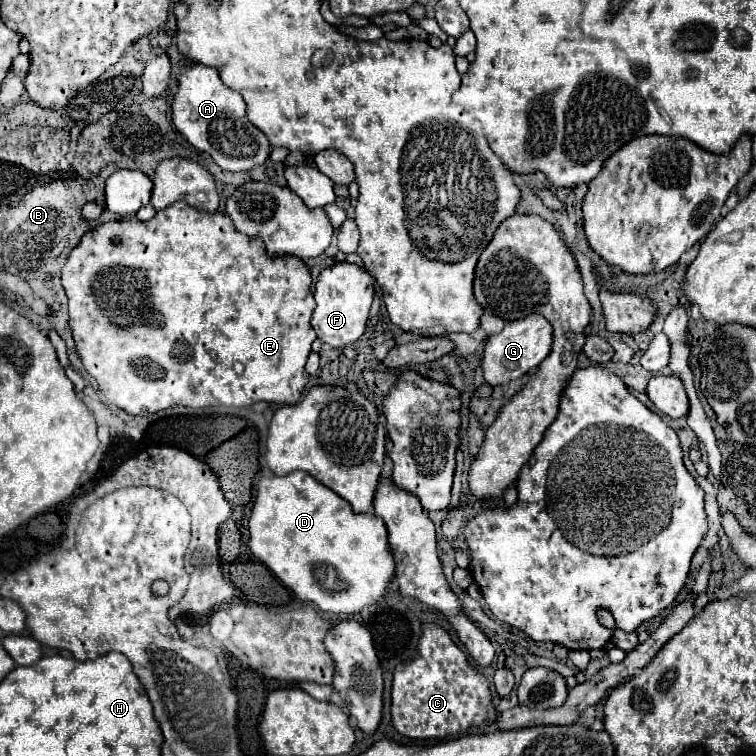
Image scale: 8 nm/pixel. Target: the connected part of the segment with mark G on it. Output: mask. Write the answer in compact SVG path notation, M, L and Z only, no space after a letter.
M530 314L522 320L508 322L502 332L492 334L486 342L484 358L482 358L482 370L488 384L508 384L510 380L516 380L530 370L538 368L538 364L550 354L552 346L552 326L544 316Z

